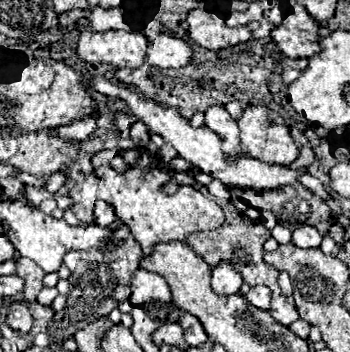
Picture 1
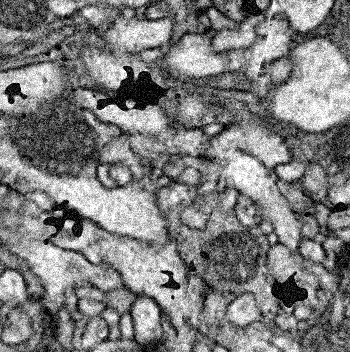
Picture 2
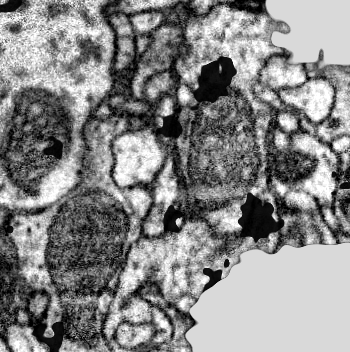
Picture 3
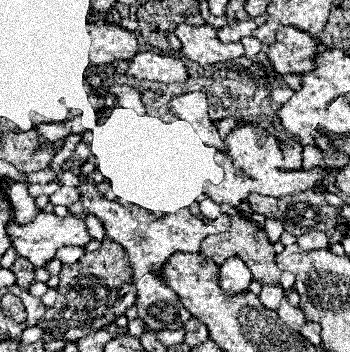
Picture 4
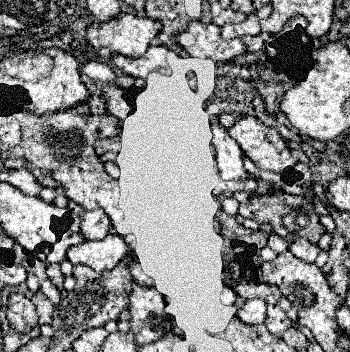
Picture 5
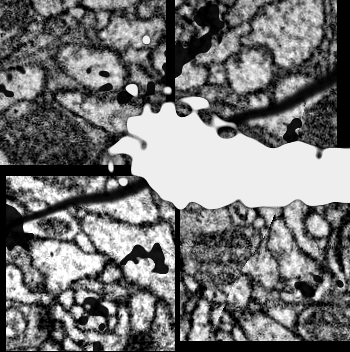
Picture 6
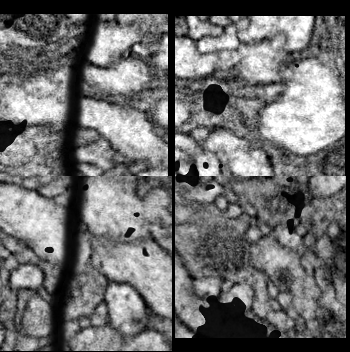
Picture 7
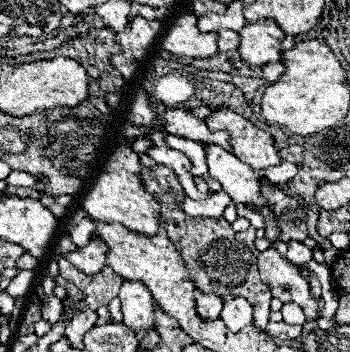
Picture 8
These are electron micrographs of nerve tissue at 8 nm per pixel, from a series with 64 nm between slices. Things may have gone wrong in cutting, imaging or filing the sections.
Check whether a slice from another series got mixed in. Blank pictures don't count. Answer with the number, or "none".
3

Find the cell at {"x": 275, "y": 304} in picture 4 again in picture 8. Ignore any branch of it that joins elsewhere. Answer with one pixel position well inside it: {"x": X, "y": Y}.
{"x": 238, "y": 314}

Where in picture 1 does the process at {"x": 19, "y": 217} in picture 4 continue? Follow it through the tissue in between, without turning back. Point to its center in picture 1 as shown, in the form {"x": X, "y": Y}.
{"x": 15, "y": 188}

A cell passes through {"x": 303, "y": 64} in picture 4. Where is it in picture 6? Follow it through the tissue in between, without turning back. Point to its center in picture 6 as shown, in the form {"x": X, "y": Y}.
{"x": 253, "y": 71}

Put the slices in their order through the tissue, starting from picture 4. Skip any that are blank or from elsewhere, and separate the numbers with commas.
4, 1, 5, 7, 8, 2, 6

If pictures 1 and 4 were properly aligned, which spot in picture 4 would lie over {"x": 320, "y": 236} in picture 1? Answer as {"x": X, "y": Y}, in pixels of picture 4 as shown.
{"x": 327, "y": 240}

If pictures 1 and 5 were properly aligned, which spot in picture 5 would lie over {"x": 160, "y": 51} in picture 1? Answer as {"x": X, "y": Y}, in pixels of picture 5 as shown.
{"x": 158, "y": 62}

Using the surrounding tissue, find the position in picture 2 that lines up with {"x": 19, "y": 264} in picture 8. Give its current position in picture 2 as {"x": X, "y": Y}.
{"x": 0, "y": 264}

